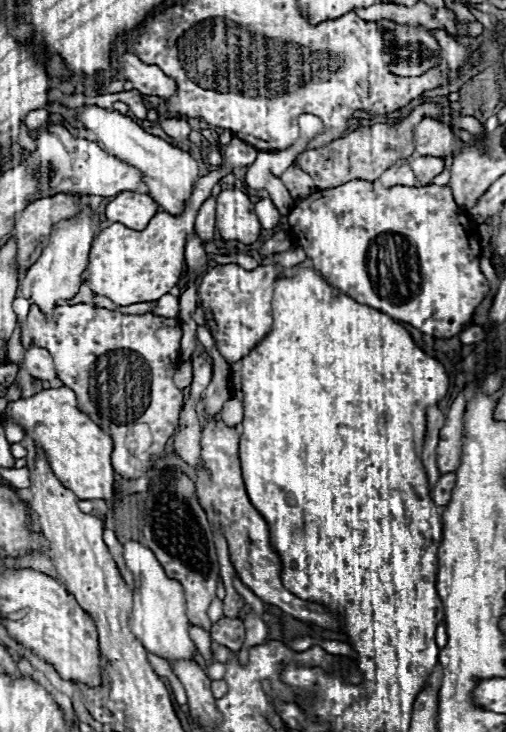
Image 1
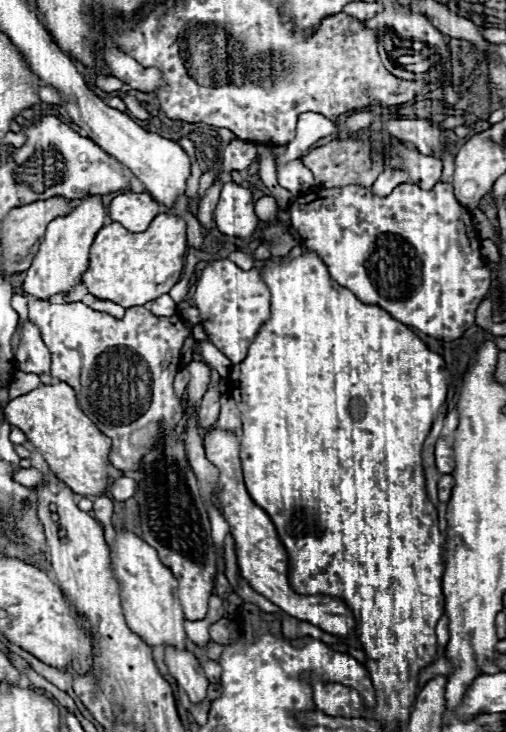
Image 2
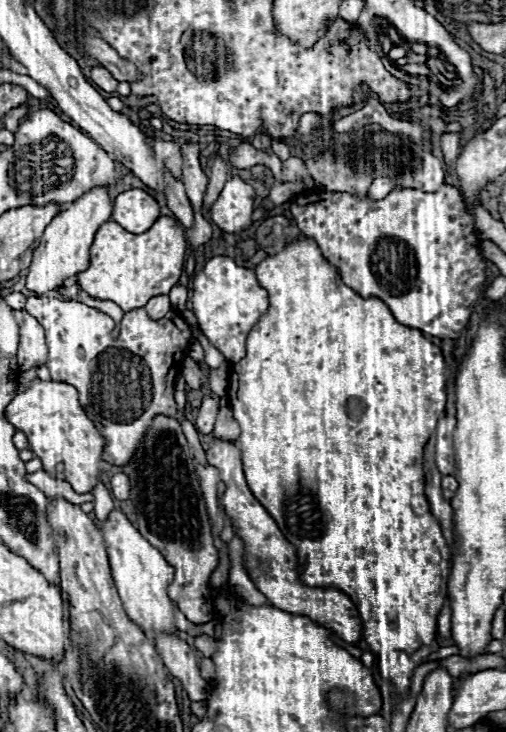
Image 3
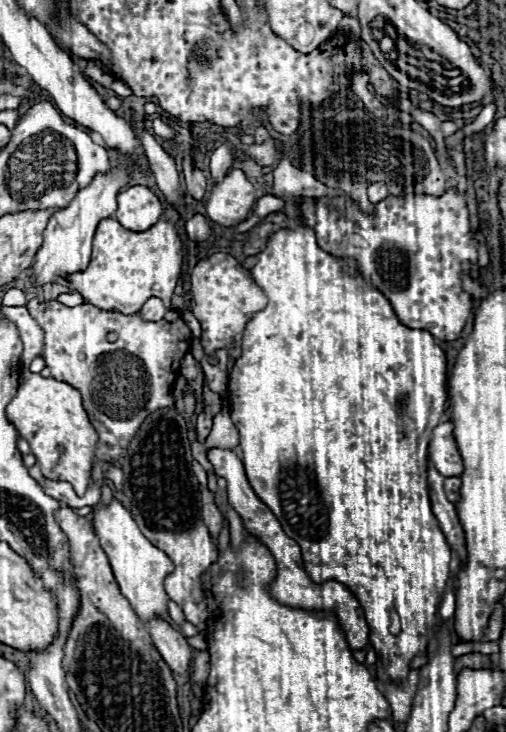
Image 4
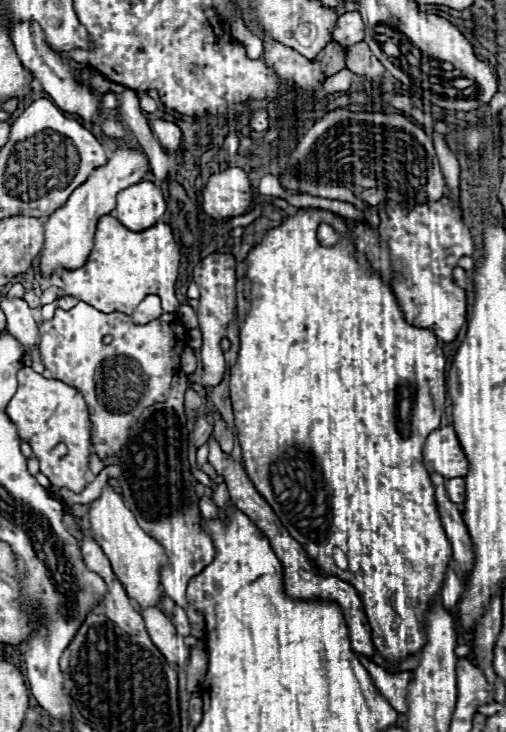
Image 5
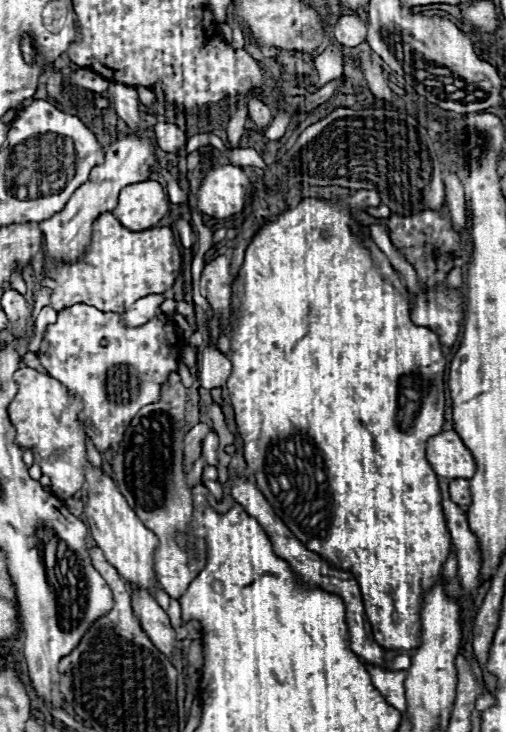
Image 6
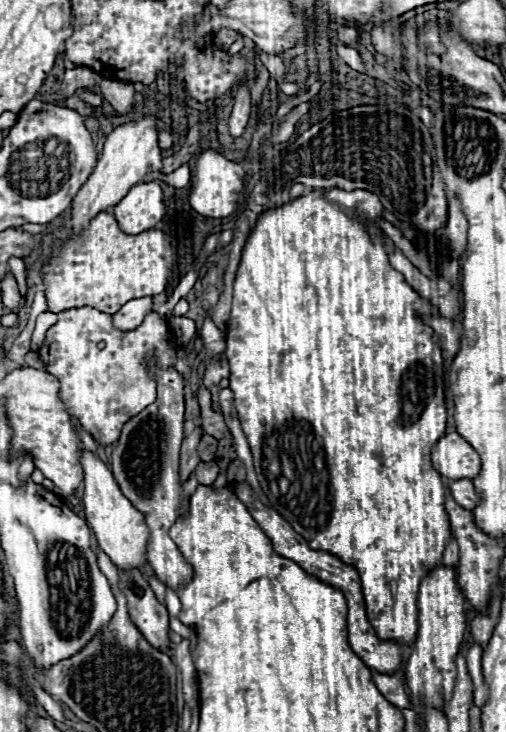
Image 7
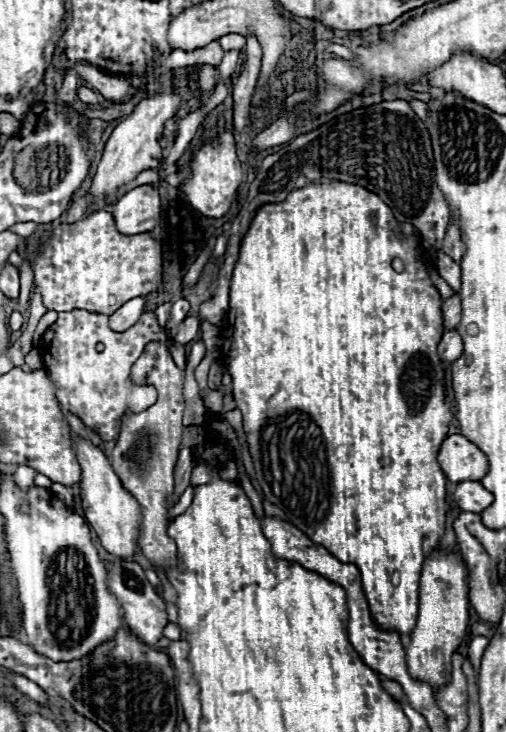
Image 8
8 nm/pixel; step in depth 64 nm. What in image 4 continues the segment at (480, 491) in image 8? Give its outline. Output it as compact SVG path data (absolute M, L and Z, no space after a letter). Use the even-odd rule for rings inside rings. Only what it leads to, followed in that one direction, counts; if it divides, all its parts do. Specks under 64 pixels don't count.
M456 476L444 480L444 490L446 490L446 496L448 496L450 502L456 502L458 492L460 492L460 484L462 484L462 482L460 482L460 478L456 478Z

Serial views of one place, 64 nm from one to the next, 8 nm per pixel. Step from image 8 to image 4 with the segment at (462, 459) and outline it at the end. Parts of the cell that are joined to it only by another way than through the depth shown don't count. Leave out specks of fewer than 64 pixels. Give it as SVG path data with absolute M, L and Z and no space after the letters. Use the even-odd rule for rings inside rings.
M452 422L438 424L432 430L432 440L428 446L428 456L434 462L436 470L448 478L448 476L460 476L464 472L462 456L458 452L454 434L452 434Z

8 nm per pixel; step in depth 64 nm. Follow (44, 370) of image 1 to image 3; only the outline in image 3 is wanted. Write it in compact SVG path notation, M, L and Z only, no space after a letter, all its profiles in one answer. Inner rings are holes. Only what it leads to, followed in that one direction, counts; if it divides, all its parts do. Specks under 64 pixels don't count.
M14 310L14 318L20 324L20 348L18 348L18 364L22 370L30 370L30 366L46 364L46 342L44 328L26 312Z

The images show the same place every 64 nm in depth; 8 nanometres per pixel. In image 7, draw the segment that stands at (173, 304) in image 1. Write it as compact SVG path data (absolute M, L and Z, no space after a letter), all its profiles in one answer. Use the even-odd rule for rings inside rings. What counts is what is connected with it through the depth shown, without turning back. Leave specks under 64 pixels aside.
M146 296L146 298L136 298L136 300L130 300L126 302L114 316L112 316L112 324L114 328L118 330L130 330L130 328L136 328L138 324L142 324L146 312L152 312L152 298Z

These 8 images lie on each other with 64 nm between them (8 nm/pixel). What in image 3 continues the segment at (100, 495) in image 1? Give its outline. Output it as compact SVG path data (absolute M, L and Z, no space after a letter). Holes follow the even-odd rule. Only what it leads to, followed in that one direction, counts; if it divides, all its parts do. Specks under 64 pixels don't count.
M34 378L24 392L14 396L14 400L6 407L5 416L10 424L16 426L16 430L26 434L30 450L42 460L44 470L52 478L70 482L78 494L92 492L100 476L100 454L106 440L98 434L96 426L82 410L78 402L78 390L74 386L66 382L46 382Z

